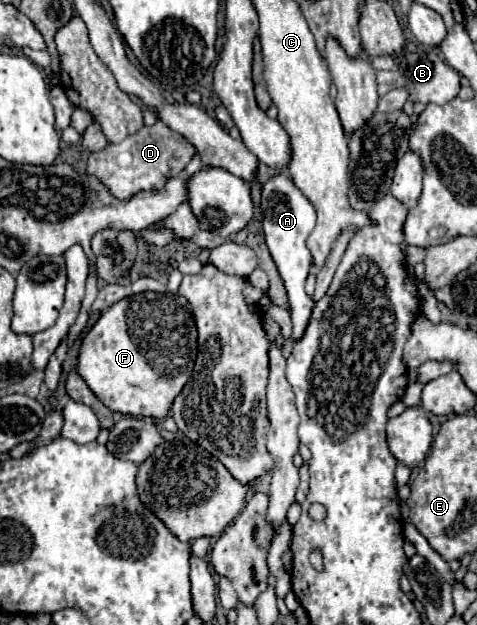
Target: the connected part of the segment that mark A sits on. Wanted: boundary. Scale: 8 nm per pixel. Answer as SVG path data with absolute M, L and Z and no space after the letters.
M276 173L262 187L262 213L264 213L262 227L266 235L266 245L272 253L272 259L278 265L280 277L284 279L288 299L290 299L290 313L292 313L292 325L294 325L292 337L300 339L304 335L304 329L310 321L310 313L314 307L314 301L304 291L304 281L308 277L310 263L312 263L312 255L306 247L306 239L314 229L316 211L314 211L314 205L304 197L304 193L296 189L294 181L288 175Z

